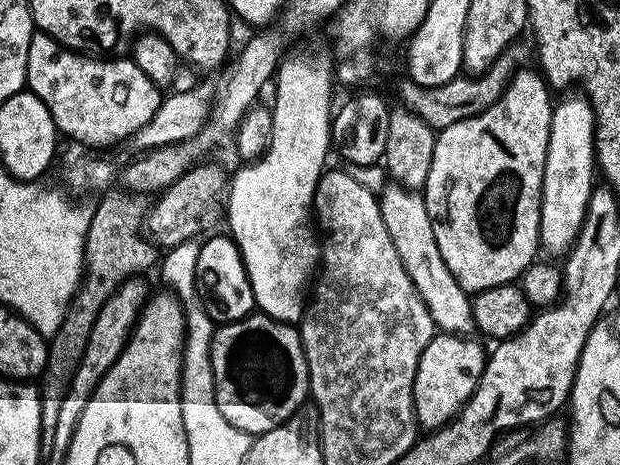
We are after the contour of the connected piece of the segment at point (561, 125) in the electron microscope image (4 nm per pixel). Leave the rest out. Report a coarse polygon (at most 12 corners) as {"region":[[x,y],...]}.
{"region":[[553,106],[541,244],[564,255],[595,188],[593,107]]}

